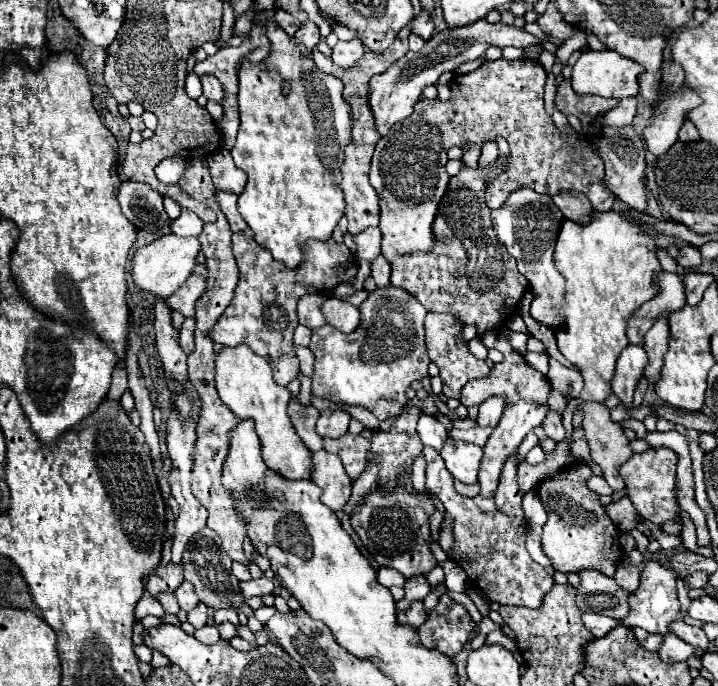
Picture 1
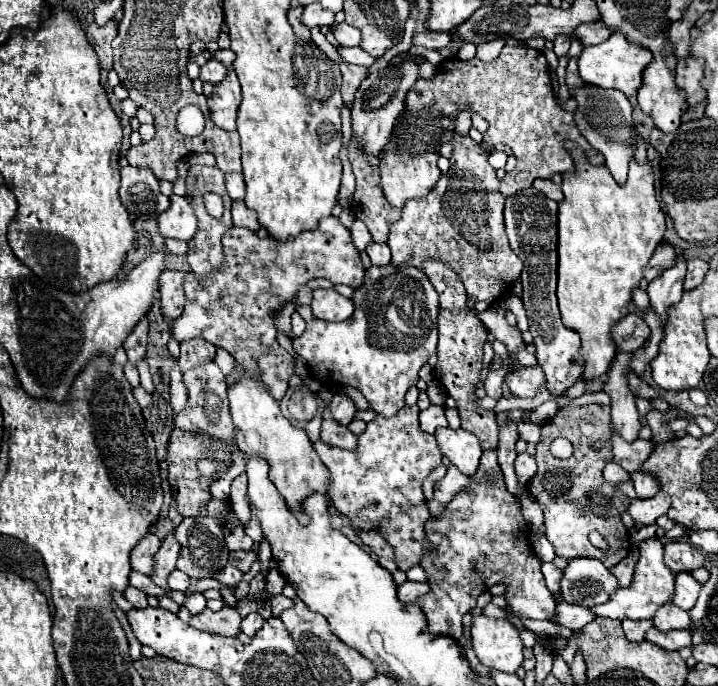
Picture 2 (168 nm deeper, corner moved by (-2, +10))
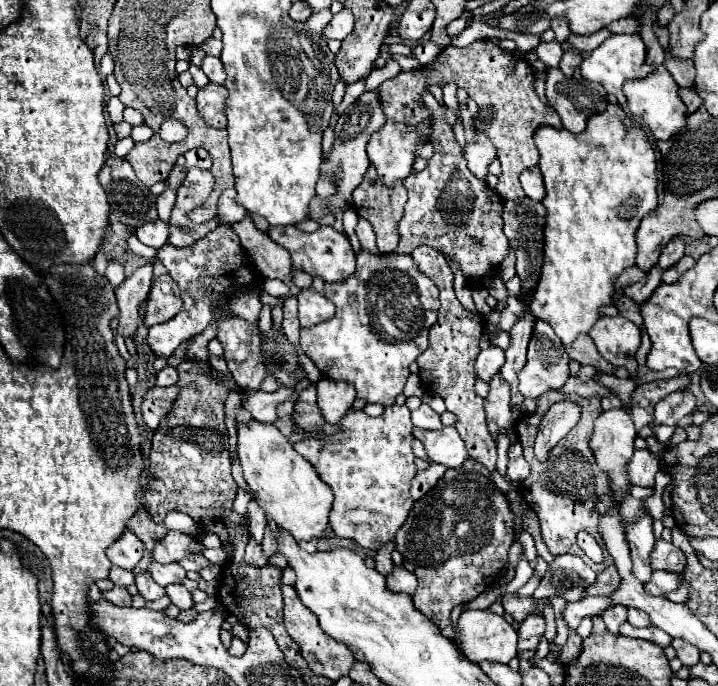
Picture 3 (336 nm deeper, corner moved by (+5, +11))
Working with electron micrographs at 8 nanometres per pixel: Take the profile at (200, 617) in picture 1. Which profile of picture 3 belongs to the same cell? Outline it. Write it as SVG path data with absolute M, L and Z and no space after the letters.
M168 585L168 587L166 587L166 595L170 597L170 601L172 601L178 609L190 609L190 607L194 605L192 593L190 593L184 585Z

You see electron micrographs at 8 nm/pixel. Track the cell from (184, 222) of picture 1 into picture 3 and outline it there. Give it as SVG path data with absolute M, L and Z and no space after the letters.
M156 219L156 221L150 221L148 225L136 229L136 237L144 243L144 245L150 245L154 249L160 249L162 245L168 243L168 223L164 223L162 219Z

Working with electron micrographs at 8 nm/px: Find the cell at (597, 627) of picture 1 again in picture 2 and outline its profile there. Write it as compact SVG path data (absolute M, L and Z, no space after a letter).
M559 602L555 608L555 618L553 622L559 626L565 626L569 630L579 630L585 624L589 624L595 616L591 614L589 608L583 606L575 606L575 604L567 604L567 602Z

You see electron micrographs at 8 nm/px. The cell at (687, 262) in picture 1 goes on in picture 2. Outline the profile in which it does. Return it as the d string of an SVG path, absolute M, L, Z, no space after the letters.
M661 242L659 248L655 250L653 258L649 260L647 268L643 270L643 278L645 278L647 282L651 282L655 276L659 276L663 270L667 270L667 268L675 262L675 258L677 258L677 256L675 256L673 246L667 244L667 242Z

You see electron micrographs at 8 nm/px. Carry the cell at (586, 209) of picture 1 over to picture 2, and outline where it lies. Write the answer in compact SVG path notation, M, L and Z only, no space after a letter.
M559 174L551 176L549 180L535 180L533 186L535 186L539 192L543 192L547 198L555 200L555 202L561 202L561 200L563 200L563 194L561 194L561 176L559 176Z

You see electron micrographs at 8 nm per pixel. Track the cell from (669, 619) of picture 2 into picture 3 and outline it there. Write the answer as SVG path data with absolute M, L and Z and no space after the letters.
M632 607L628 609L628 623L634 625L634 627L648 627L648 625L652 625L648 613L644 613L640 609L632 609Z

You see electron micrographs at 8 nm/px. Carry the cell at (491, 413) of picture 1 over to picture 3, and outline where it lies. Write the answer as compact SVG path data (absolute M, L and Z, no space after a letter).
M490 347L486 351L480 351L476 365L474 365L476 377L490 381L500 371L502 365L504 365L504 351L500 347Z

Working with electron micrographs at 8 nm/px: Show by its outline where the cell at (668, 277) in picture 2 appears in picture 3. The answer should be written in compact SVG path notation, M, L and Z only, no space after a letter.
M676 237L676 239L672 239L672 241L664 247L664 251L662 251L660 259L658 259L658 267L660 267L660 271L670 269L682 255L684 255L684 243Z

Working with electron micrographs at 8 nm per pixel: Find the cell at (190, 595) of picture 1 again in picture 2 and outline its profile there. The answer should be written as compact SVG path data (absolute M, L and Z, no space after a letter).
M173 570L173 572L169 574L169 588L171 588L171 590L187 592L189 586L191 586L191 582L189 582L189 576L187 576L187 574L181 574L179 570Z

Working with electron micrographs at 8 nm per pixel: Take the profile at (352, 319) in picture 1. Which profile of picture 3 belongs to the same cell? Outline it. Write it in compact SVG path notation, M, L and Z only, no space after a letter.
M312 287L302 289L302 293L296 299L298 299L298 319L302 327L312 327L334 317L336 307L332 305L332 301L328 301L322 293L314 291Z

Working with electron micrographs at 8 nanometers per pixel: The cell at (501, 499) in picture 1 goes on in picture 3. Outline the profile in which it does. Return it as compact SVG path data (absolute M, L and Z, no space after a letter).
M500 375L492 377L492 381L490 381L490 393L484 399L484 409L486 409L488 429L490 429L492 437L498 439L502 425L512 425L510 387Z

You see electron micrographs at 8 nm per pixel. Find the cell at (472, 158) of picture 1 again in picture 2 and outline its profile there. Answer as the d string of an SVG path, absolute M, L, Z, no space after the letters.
M469 108L460 111L455 120L455 132L462 136L468 135L472 127L471 112Z

